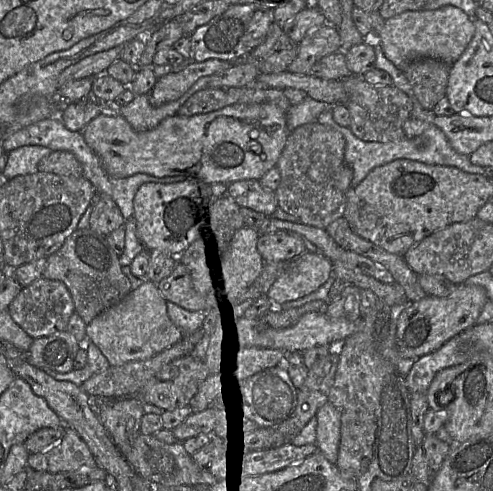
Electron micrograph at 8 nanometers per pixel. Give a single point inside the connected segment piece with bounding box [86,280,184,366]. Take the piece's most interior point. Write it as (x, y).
(138, 327)

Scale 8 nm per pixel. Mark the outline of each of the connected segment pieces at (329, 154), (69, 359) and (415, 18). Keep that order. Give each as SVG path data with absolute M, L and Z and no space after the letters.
M308 123L289 134L278 159L281 182L275 190L278 207L296 216L299 223L321 229L343 217L345 193L336 187L335 175L345 164L346 142L343 135L321 123Z
M68 330L60 331L34 339L26 352L26 359L41 370L67 373L73 370L75 356L81 345Z
M447 5L433 10L406 11L385 20L376 42L382 47L385 57L403 71L407 63L417 58L433 58L452 65L462 55L474 34L473 19L461 9Z

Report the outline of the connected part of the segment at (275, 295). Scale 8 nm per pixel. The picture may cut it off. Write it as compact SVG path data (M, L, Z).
M305 252L286 262L267 297L280 305L305 297L323 285L333 274L333 265L323 255Z

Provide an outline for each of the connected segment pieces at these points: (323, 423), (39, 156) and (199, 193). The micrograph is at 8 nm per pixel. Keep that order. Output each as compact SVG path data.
M328 401L317 411L316 418L318 423L316 438L318 451L330 462L336 464L341 437L340 412Z
M27 145L14 149L7 153L7 163L2 173L7 179L36 173L39 162L51 152L50 148L37 145Z
M189 177L185 181L170 184L141 185L133 200L133 220L144 250L159 250L170 256L179 256L203 229L215 199L217 198L213 197L209 184Z

